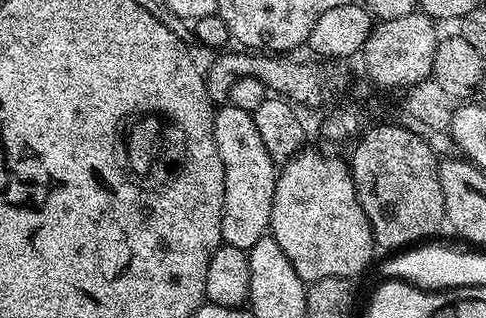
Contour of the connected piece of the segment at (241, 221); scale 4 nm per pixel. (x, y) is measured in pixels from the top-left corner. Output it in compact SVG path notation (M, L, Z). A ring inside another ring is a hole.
M228 102L221 105L214 114L214 141L216 142L216 150L220 154L220 162L224 166L224 206L222 207L222 243L231 244L237 248L245 248L249 250L252 246L256 246L256 242L260 242L262 236L267 235L270 226L270 215L272 214L272 202L274 201L274 191L276 190L276 162L268 154L268 150L264 150L264 142L260 138L260 133L256 130L256 122L254 121L254 113L248 110L240 110L236 106L232 106Z

